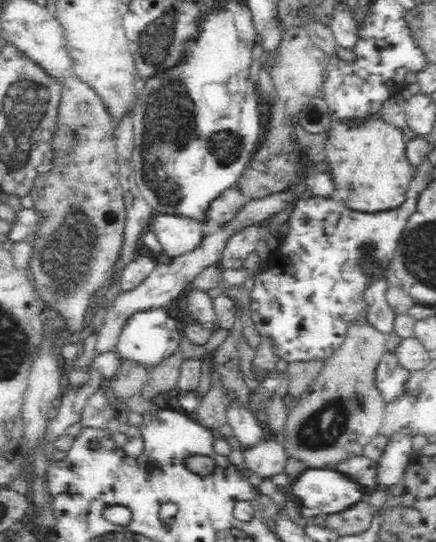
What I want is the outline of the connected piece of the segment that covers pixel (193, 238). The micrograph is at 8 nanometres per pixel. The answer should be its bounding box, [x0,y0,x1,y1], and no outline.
[149,213,213,259]

